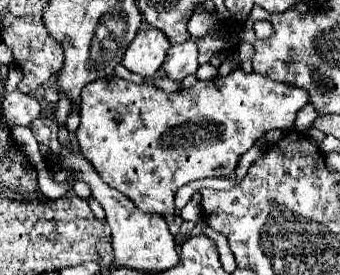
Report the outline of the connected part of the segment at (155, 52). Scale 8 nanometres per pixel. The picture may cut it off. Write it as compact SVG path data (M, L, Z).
M151 27L151 29L139 31L125 51L123 65L145 79L151 79L163 65L163 59L169 47L171 47L169 39L159 29Z

